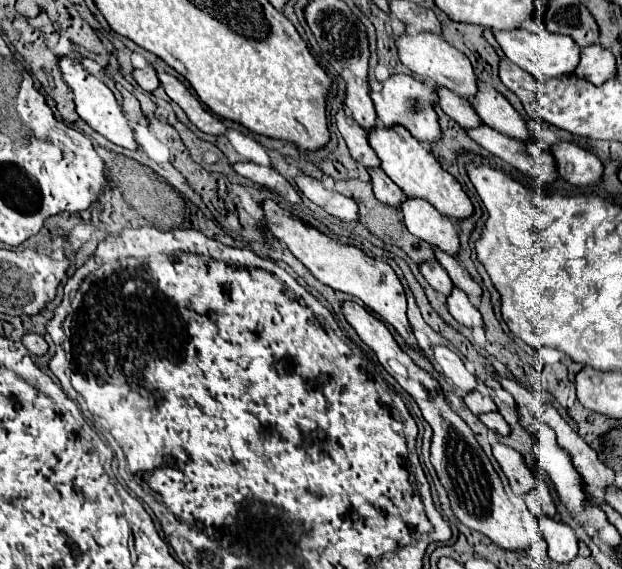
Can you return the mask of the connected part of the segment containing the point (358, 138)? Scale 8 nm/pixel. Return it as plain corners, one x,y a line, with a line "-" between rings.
339,110
335,120
337,120
335,122
337,130
341,132
343,140
347,142
347,148
349,148
351,156
365,168
377,168
381,162
379,162
377,154
373,152
373,148
369,146
367,132
345,110

